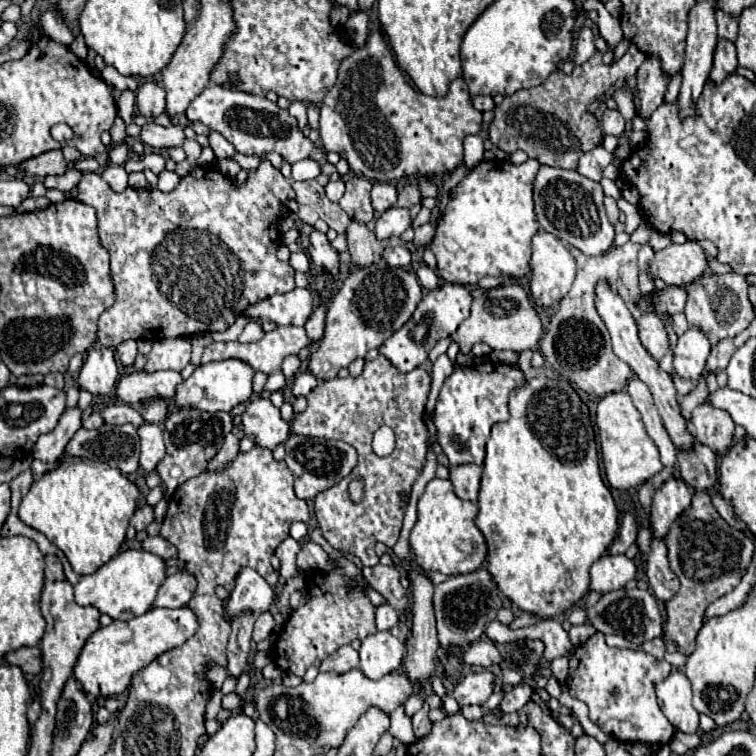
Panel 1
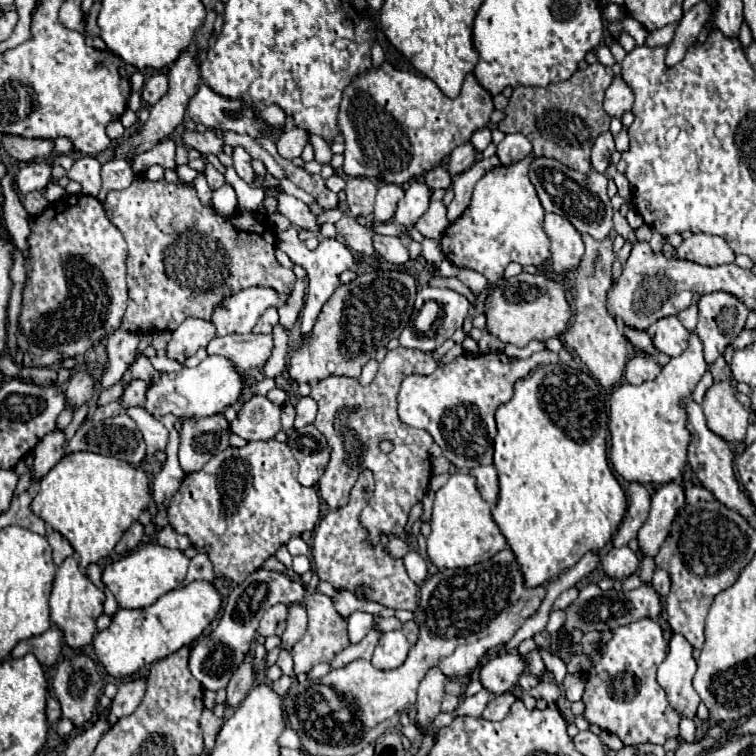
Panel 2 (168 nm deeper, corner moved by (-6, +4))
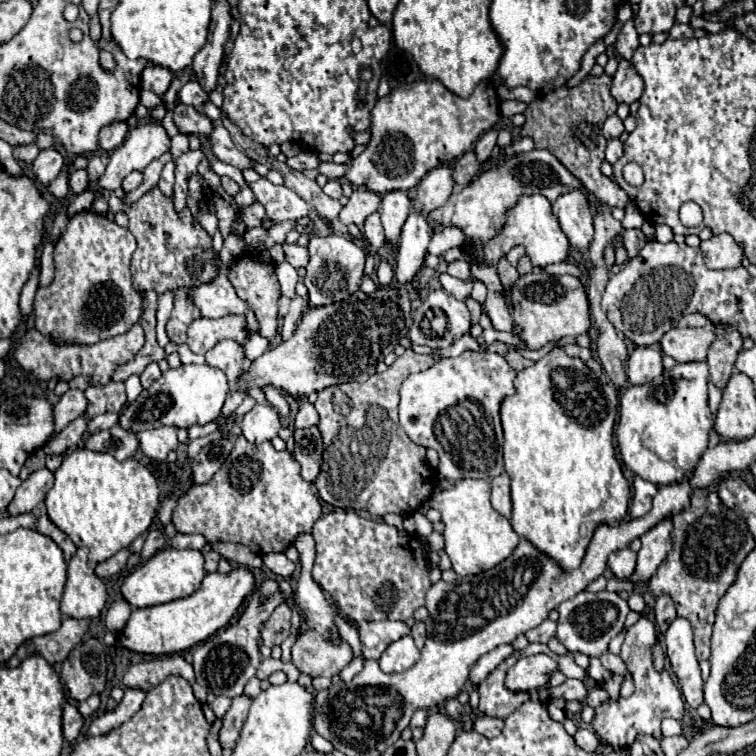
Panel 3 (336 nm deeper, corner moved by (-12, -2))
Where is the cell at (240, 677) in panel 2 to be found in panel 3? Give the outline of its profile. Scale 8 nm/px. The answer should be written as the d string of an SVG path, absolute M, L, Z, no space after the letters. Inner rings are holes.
M242 694L242 696L236 696L232 698L232 706L230 710L226 712L226 716L222 718L224 720L224 726L220 730L220 744L222 746L228 746L232 748L232 744L236 742L236 736L242 728L242 722L246 720L246 714L248 714L248 708L252 704L252 698Z

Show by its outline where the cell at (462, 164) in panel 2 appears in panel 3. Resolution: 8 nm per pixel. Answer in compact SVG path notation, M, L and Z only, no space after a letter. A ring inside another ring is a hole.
M488 130L478 142L476 142L476 148L474 148L474 152L476 152L476 158L478 158L478 162L484 166L486 164L486 160L490 158L490 154L492 154L492 148L496 146L496 130Z

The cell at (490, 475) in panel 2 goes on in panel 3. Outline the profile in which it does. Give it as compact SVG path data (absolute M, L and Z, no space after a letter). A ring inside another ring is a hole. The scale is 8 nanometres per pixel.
M500 474L492 478L492 506L498 510L504 518L510 518L512 512L512 502L510 502L510 478L508 474Z

